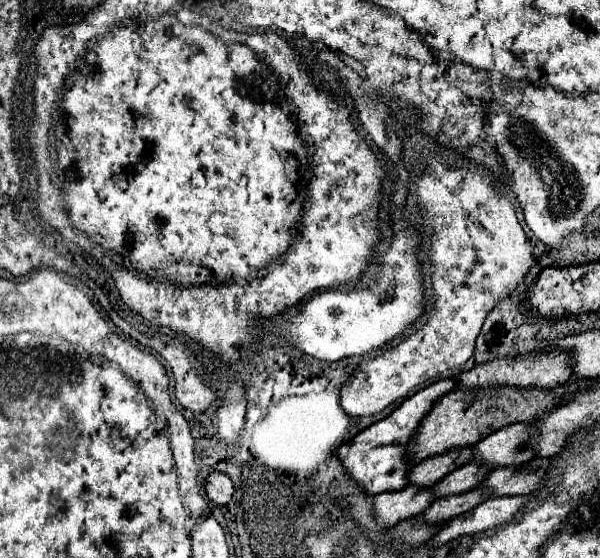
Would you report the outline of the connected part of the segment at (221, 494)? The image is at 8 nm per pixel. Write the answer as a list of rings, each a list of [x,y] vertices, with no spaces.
[[[212,473],[206,479],[206,495],[216,503],[216,505],[228,505],[232,499],[232,481],[224,473]]]

